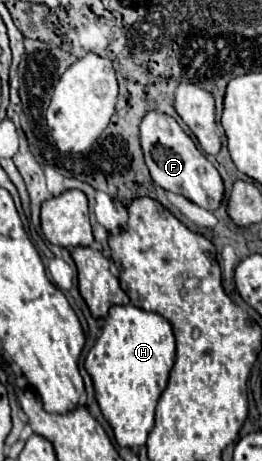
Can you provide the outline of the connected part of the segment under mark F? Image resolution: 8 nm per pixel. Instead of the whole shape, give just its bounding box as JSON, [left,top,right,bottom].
[140,111,224,211]

